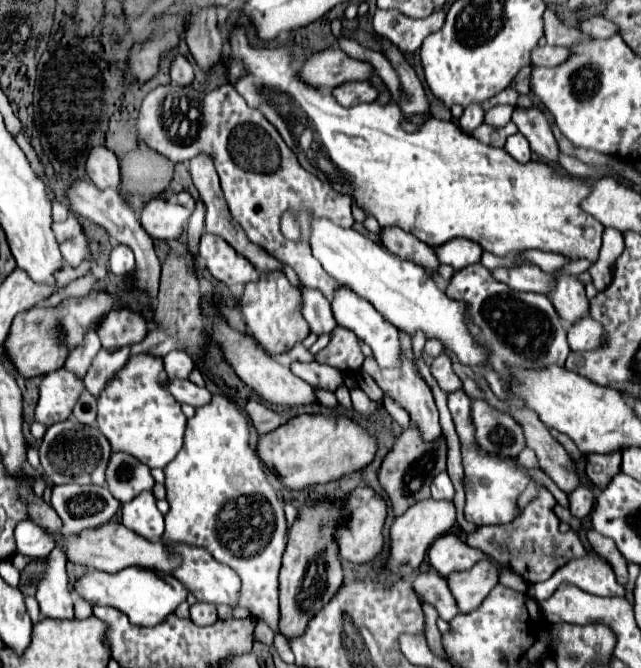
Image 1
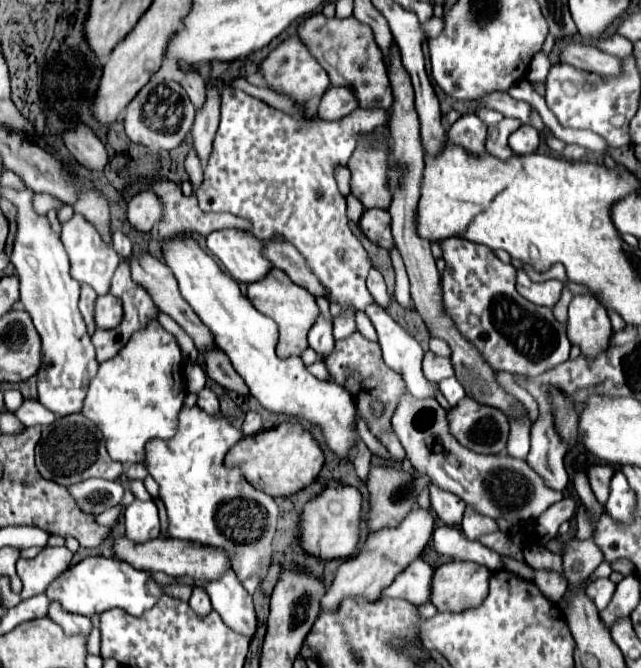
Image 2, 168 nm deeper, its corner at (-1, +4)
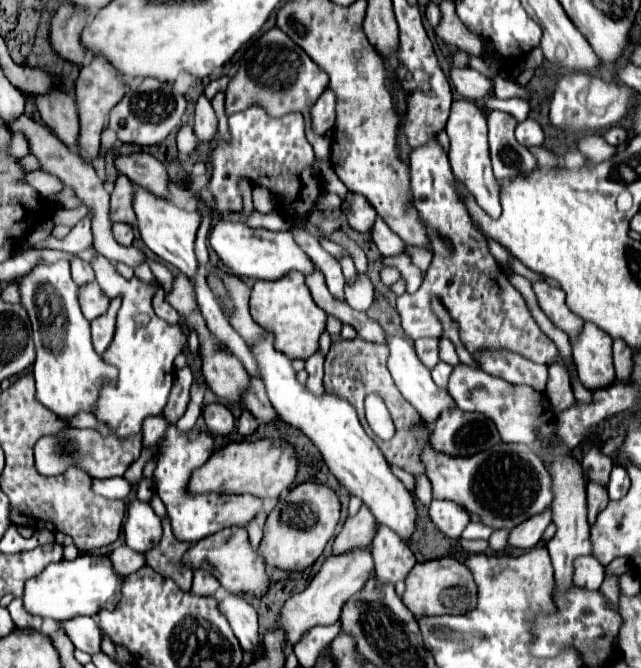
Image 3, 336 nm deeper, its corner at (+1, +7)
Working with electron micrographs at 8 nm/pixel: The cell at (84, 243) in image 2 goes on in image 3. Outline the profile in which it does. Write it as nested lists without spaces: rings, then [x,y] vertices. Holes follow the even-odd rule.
[[[98,255],[92,261],[96,281],[100,289],[110,297],[122,297],[120,315],[116,317],[116,333],[102,359],[118,369],[118,383],[106,385],[100,391],[94,415],[100,423],[106,423],[116,437],[128,437],[142,431],[142,421],[148,415],[160,415],[168,401],[174,383],[174,357],[182,353],[182,345],[188,341],[178,325],[168,325],[152,309],[152,297],[160,289],[160,283],[144,283],[136,277],[132,281],[122,279],[114,265]]]

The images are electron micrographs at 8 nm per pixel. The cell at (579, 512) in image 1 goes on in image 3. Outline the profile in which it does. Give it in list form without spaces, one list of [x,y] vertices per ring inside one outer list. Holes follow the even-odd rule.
[[[546,509],[544,513],[534,515],[532,519],[520,523],[518,527],[514,527],[510,531],[510,535],[508,535],[508,547],[522,549],[522,551],[532,549],[540,541],[542,533],[544,533],[544,529],[548,527],[550,521],[552,521],[552,513],[550,513],[550,509]]]

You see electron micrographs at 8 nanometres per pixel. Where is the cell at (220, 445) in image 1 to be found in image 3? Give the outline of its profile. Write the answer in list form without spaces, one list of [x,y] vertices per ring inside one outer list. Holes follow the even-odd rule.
[[[148,417],[144,419],[142,427],[144,435],[144,447],[150,447],[154,451],[154,459],[158,461],[156,467],[156,485],[158,485],[158,497],[164,501],[168,509],[168,517],[172,521],[172,531],[176,539],[186,543],[198,543],[200,539],[214,535],[220,529],[232,527],[232,525],[246,525],[250,519],[254,519],[262,509],[262,499],[256,499],[252,495],[218,495],[218,493],[202,493],[202,495],[190,495],[186,491],[190,473],[204,465],[204,461],[214,451],[214,441],[210,433],[204,433],[200,429],[190,431],[178,431],[176,425],[170,425],[164,417]]]

